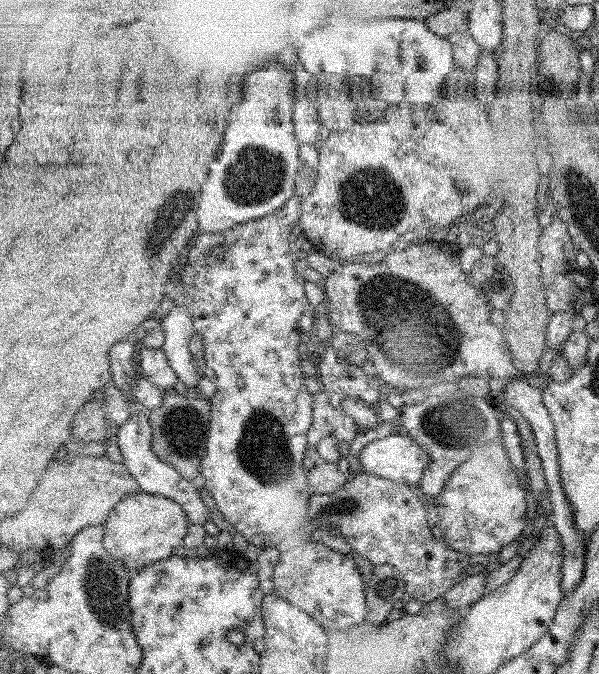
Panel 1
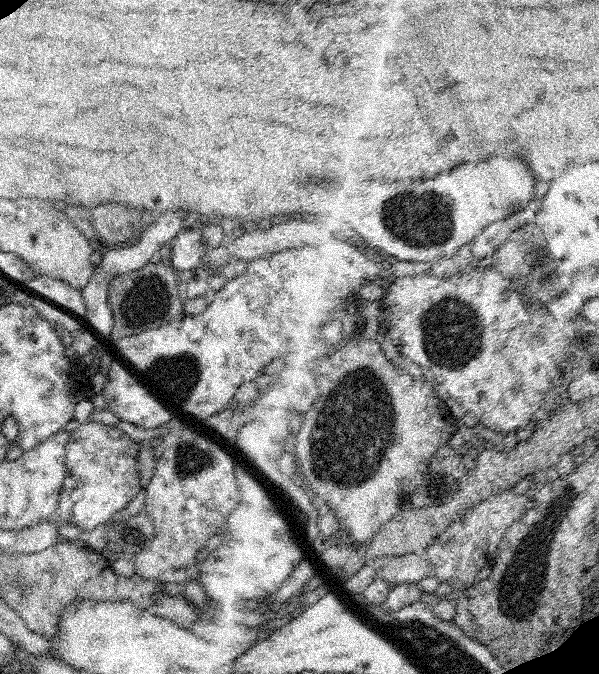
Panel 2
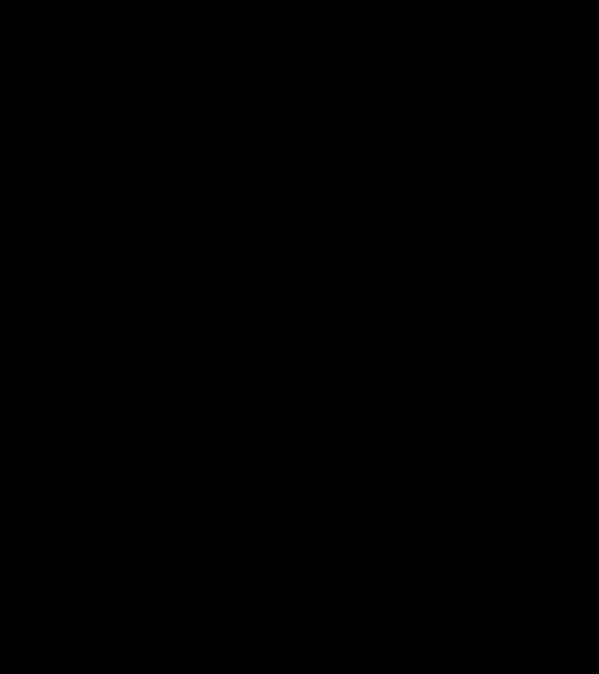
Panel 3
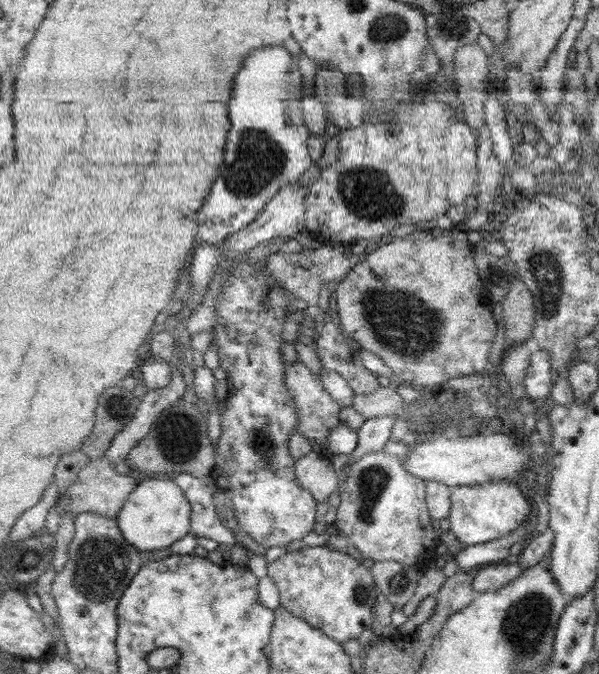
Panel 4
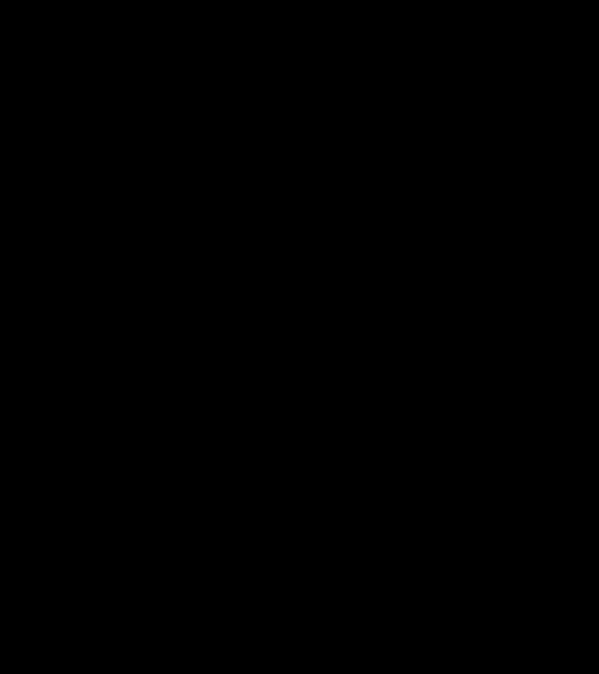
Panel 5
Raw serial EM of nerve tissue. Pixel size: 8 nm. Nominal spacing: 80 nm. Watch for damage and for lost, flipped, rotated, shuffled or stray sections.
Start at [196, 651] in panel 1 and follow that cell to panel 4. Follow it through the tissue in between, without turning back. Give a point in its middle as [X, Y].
[212, 613]

